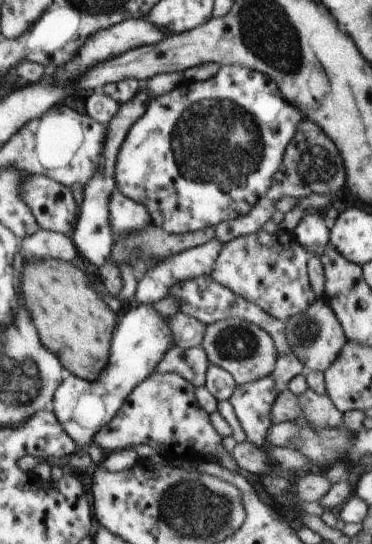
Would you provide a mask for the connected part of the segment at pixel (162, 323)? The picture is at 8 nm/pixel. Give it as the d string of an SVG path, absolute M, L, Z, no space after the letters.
M131 304L120 312L107 365L97 379L89 381L65 373L60 386L55 390L50 409L78 449L87 448L93 442L93 436L116 416L126 402L126 397L149 378L163 354L174 346L167 320L151 304Z

